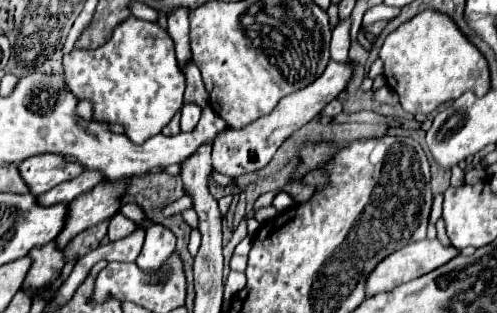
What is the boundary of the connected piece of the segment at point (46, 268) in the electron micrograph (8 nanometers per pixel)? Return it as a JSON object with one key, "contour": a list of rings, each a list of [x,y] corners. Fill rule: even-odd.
{"contour":[[[55,243],[35,247],[33,251],[29,251],[29,257],[31,257],[31,269],[21,287],[23,291],[41,291],[53,281],[57,281],[65,261]]]}

